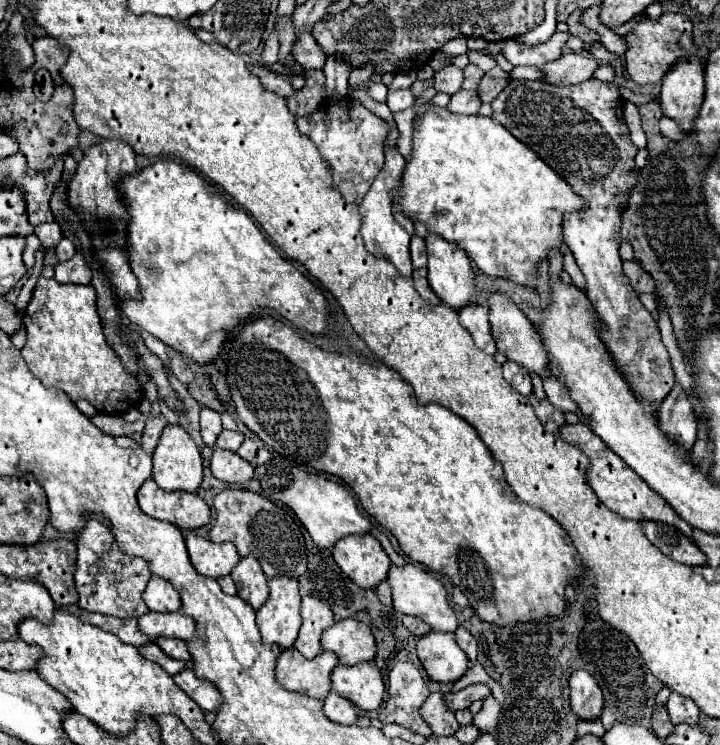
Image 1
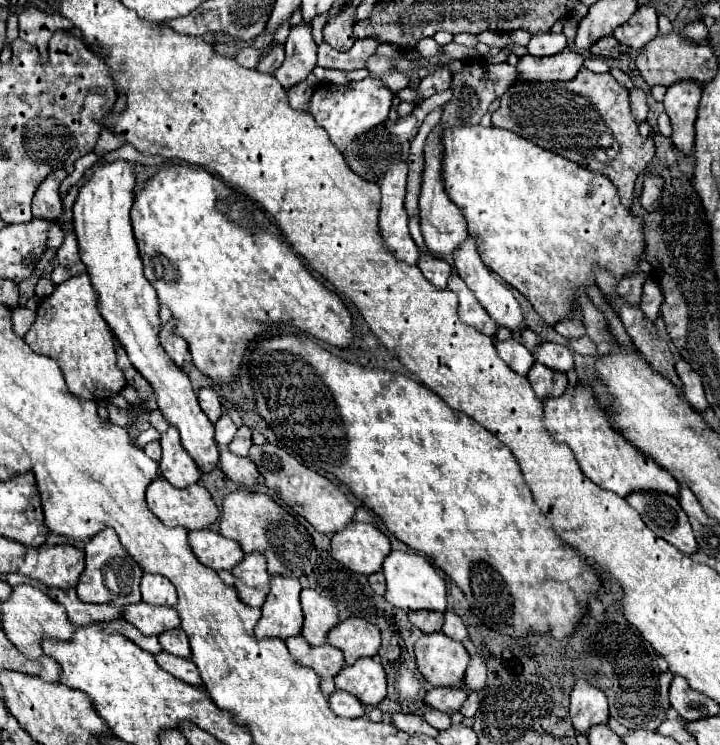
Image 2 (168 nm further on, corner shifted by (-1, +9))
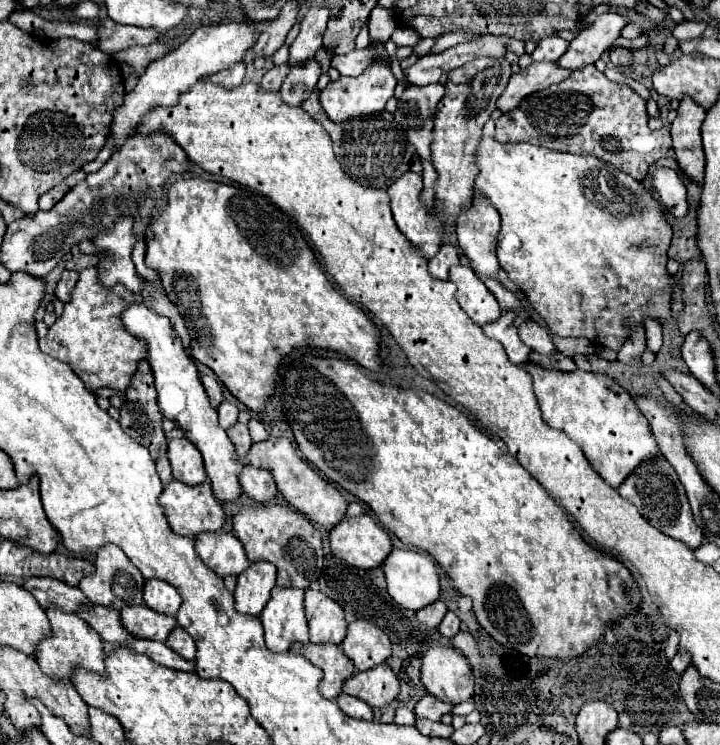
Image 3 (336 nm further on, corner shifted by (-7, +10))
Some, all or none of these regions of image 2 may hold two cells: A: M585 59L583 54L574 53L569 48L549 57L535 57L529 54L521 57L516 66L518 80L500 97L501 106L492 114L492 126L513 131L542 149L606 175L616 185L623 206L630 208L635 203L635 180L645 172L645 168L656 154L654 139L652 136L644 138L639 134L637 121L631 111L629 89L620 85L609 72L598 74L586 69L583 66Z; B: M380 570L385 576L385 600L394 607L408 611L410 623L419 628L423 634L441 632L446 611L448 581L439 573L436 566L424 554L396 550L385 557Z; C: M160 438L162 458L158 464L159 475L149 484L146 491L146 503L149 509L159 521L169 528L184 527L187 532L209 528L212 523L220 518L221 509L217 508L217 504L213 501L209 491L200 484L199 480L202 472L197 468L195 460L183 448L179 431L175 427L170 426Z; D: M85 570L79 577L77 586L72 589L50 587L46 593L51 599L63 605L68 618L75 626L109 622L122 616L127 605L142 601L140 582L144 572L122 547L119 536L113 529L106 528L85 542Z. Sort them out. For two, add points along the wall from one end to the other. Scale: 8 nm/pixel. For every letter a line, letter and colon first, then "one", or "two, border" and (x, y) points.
A: two, border (582, 65), (574, 77), (569, 80), (517, 80)
B: two, border (408, 611), (427, 609), (443, 612)
C: two, border (159, 475), (179, 488), (198, 481)
D: two, border (74, 588), (77, 596), (83, 601), (111, 604), (122, 609)

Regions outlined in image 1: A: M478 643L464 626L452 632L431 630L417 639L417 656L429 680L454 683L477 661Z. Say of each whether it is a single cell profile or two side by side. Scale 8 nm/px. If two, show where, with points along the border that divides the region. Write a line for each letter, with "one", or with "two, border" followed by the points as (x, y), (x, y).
A: two, border (454, 633), (457, 645), (467, 655), (470, 663)

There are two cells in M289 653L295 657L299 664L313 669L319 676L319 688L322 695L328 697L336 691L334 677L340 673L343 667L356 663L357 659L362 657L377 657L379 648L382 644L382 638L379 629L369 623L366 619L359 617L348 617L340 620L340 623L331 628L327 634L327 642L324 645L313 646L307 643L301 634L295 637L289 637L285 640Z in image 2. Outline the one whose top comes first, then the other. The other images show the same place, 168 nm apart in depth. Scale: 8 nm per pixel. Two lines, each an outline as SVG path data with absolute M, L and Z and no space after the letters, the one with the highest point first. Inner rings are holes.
M348 617L331 628L327 643L342 651L348 666L362 657L377 657L382 638L379 629L366 619Z
M301 634L289 637L285 644L299 664L317 673L321 693L329 698L336 691L334 677L346 666L342 651L327 642L324 645L313 646L307 643Z

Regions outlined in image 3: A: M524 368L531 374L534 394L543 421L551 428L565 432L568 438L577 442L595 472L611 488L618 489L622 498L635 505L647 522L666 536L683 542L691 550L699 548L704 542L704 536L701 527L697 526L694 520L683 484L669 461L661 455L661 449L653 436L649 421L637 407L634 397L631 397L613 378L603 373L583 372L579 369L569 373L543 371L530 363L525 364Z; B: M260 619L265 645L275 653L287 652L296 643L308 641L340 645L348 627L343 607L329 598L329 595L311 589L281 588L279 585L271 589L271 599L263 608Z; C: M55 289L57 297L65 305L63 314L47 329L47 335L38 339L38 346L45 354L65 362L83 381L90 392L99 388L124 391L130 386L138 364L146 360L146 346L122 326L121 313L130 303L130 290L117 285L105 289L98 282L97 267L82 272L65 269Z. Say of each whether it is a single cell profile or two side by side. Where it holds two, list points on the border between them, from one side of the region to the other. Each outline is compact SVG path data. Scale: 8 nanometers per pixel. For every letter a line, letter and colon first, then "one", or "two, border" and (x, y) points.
A: two, border (661, 456), (642, 462), (618, 486), (618, 489)
B: two, border (306, 589), (303, 595), (303, 604), (310, 640)
C: two, border (80, 272), (69, 295), (69, 299), (64, 303)

